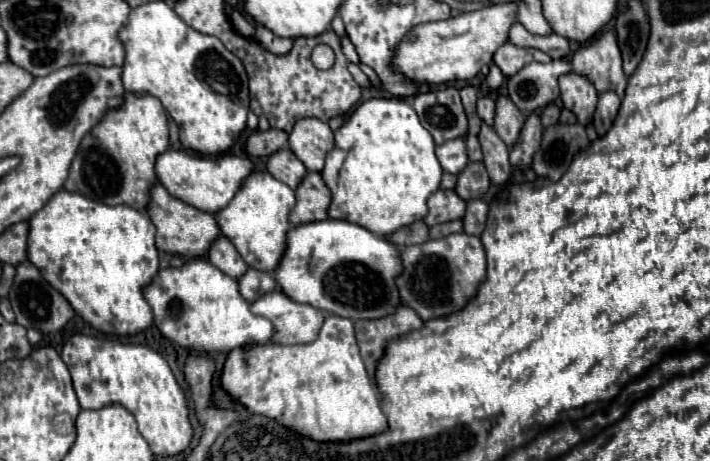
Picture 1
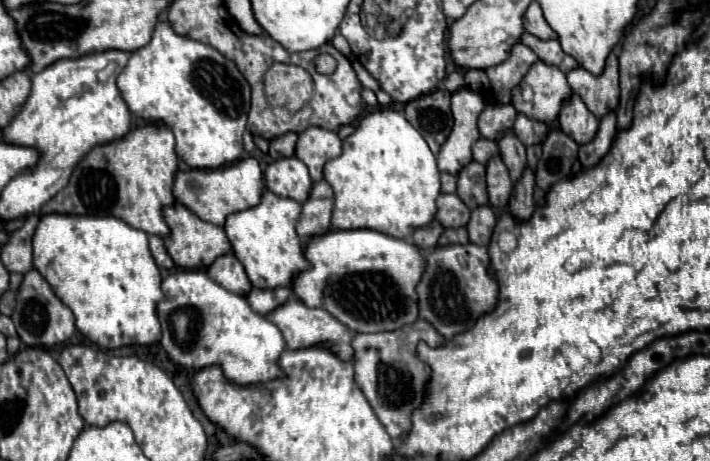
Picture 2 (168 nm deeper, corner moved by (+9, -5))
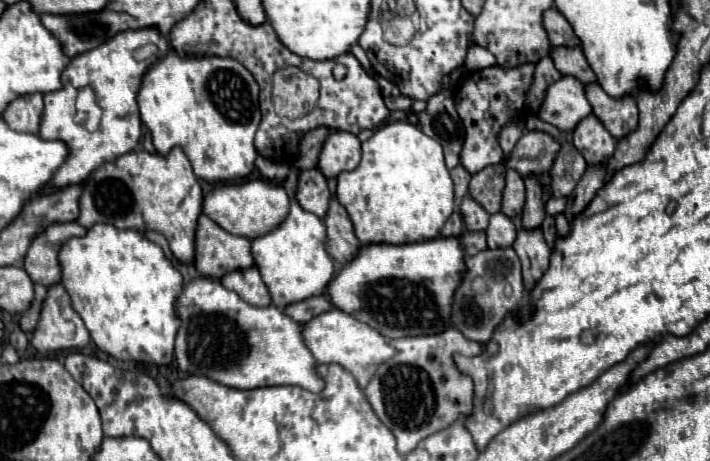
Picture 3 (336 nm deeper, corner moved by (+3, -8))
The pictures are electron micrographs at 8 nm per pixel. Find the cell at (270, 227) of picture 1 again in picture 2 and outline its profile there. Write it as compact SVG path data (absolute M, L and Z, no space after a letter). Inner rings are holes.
M266 190L258 206L228 216L224 228L228 240L232 242L232 252L244 264L254 288L272 290L278 286L290 286L300 272L310 268L310 262L304 254L304 244L296 234L296 222L300 218L300 212L302 206L298 202Z

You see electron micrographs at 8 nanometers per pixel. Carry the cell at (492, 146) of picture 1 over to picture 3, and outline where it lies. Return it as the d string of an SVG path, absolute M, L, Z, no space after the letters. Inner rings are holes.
M508 169L506 185L502 191L502 213L508 217L516 217L522 213L522 207L524 207L524 181L516 171Z

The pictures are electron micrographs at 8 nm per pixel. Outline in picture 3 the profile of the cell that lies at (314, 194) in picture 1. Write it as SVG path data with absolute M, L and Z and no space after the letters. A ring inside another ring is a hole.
M330 179L328 187L330 187L332 197L330 197L328 213L322 219L324 227L326 227L326 251L334 259L336 265L344 265L358 251L360 241L356 239L356 235L352 231L352 221L350 221L348 213L336 199L336 181Z

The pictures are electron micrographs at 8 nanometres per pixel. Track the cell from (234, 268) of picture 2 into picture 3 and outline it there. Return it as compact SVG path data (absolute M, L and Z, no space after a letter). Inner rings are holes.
M256 267L250 269L238 269L238 271L230 271L226 273L220 283L226 289L236 291L246 303L256 305L256 307L268 307L272 303L270 293L266 289L266 285L262 283L262 277L258 273Z

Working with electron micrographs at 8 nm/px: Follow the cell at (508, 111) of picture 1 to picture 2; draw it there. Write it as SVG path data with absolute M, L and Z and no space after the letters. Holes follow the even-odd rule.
M506 132L506 136L498 140L498 146L500 146L500 156L510 172L510 178L516 184L526 168L526 148L512 132Z

